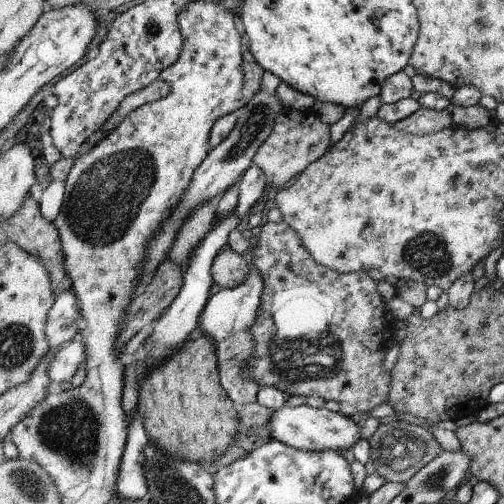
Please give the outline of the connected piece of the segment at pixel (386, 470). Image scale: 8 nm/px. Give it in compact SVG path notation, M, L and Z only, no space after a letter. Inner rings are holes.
M393 420L380 424L378 430L368 439L371 446L371 460L376 472L386 483L402 483L413 477L426 463L437 457L442 448L426 428L411 426L406 421ZM390 466L394 469L390 472Z

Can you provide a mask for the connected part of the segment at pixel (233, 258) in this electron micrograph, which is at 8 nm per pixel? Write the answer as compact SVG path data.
M227 246L216 255L211 266L213 282L223 289L240 286L250 271L249 260Z

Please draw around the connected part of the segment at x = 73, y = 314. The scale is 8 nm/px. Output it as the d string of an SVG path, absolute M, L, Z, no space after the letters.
M72 289L56 296L45 324L45 335L51 349L79 338L82 318L76 299Z

